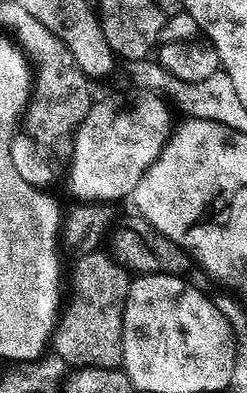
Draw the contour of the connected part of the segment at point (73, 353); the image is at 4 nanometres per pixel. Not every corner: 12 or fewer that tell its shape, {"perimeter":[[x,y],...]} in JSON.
{"perimeter":[[76,257],[52,351],[73,368],[121,363],[131,273]]}

